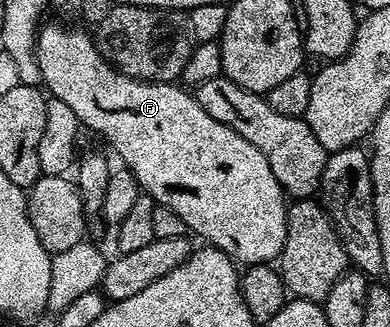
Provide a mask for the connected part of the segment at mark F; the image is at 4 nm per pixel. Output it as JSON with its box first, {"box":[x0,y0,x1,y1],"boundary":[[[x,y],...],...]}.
{"box":[34,22,288,266],"boundary":[[[46,22],[39,27],[38,45],[34,48],[34,52],[38,55],[38,65],[40,66],[40,74],[42,75],[42,84],[45,91],[53,99],[63,100],[76,114],[79,125],[83,129],[91,128],[94,132],[102,132],[103,138],[114,147],[115,154],[122,159],[119,161],[129,168],[132,175],[136,178],[139,189],[145,195],[151,196],[155,204],[163,204],[168,206],[168,210],[173,210],[184,221],[187,229],[191,233],[195,232],[202,239],[202,242],[205,242],[211,248],[220,249],[223,254],[242,266],[270,264],[277,261],[281,257],[284,238],[286,237],[288,197],[282,191],[280,182],[276,182],[276,174],[272,174],[272,166],[268,166],[268,158],[264,158],[264,154],[260,154],[260,150],[256,150],[256,146],[252,146],[252,142],[240,138],[240,134],[236,134],[236,130],[224,126],[224,122],[216,122],[216,118],[212,118],[212,114],[208,114],[208,110],[204,110],[204,106],[200,106],[200,102],[195,100],[185,87],[182,87],[183,89],[177,88],[179,85],[174,82],[169,84],[151,84],[148,80],[134,80],[130,76],[125,76],[124,73],[116,71],[103,58],[95,37],[91,33],[89,36],[88,33],[81,32],[78,28],[65,28],[65,23],[56,23],[60,24],[49,24],[49,22]]]}

